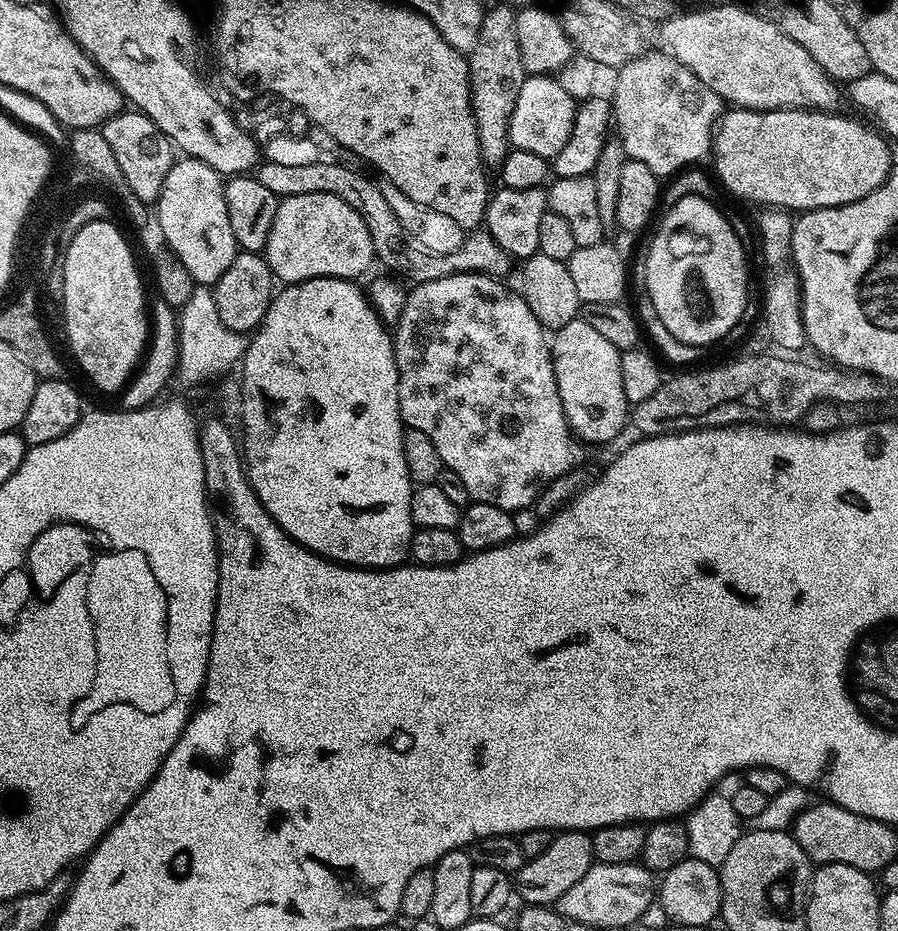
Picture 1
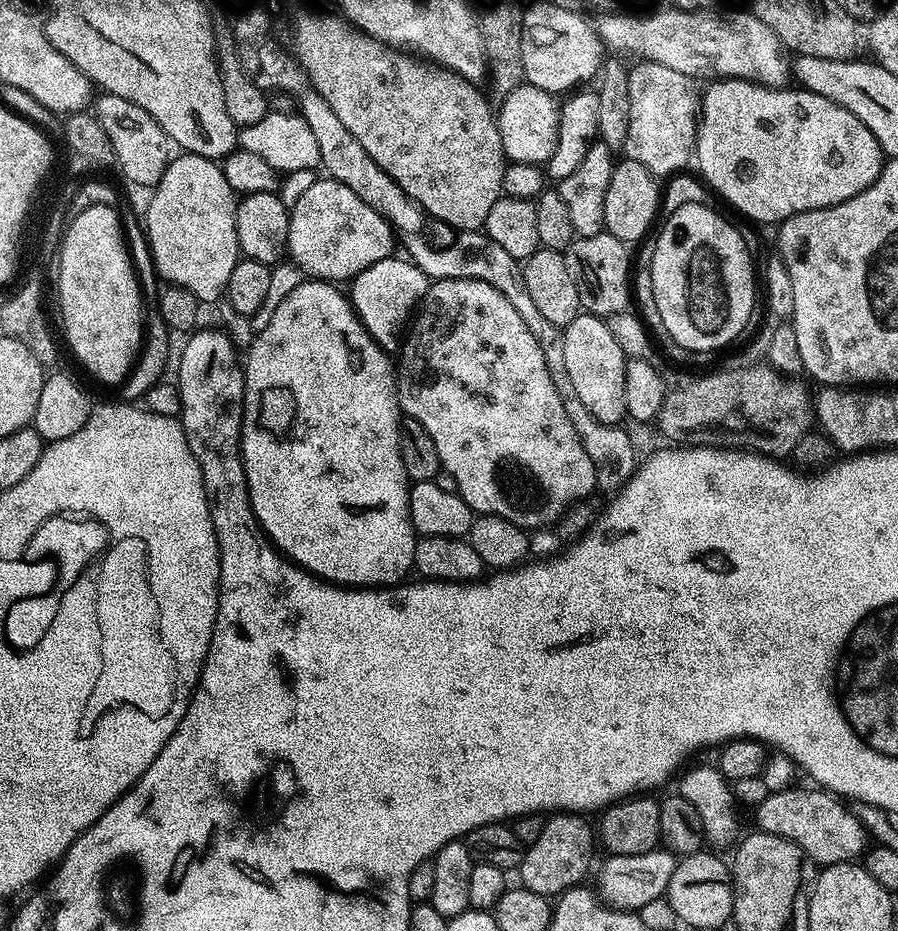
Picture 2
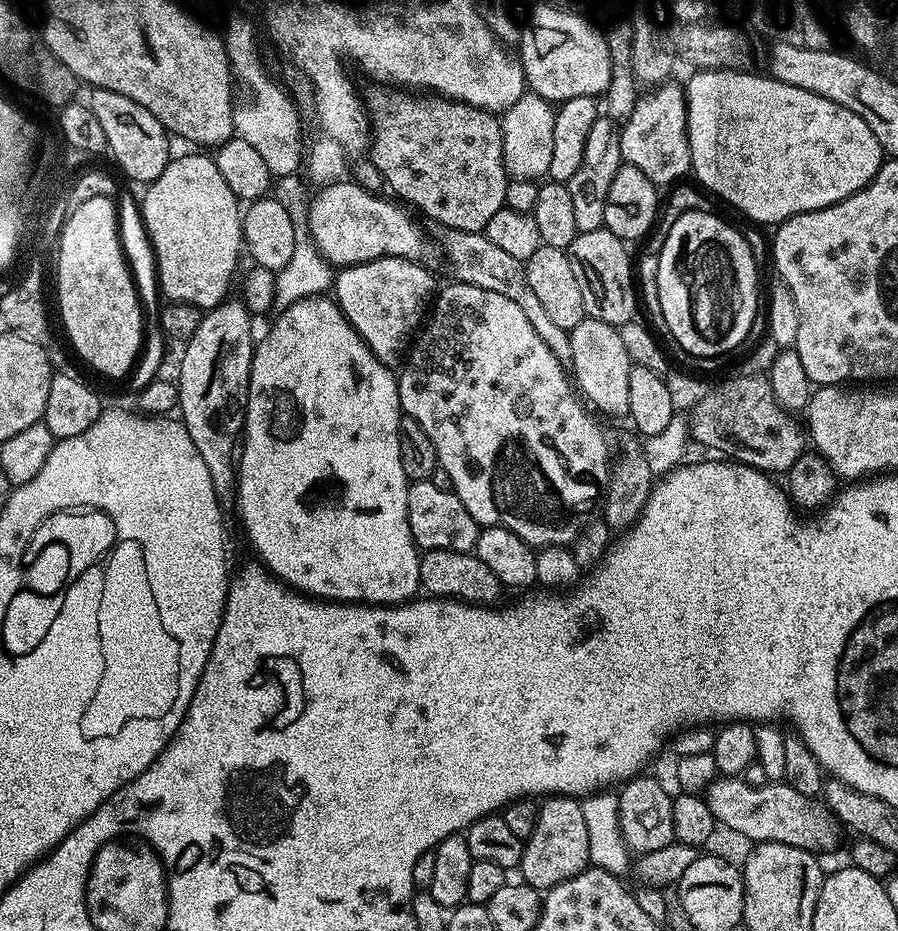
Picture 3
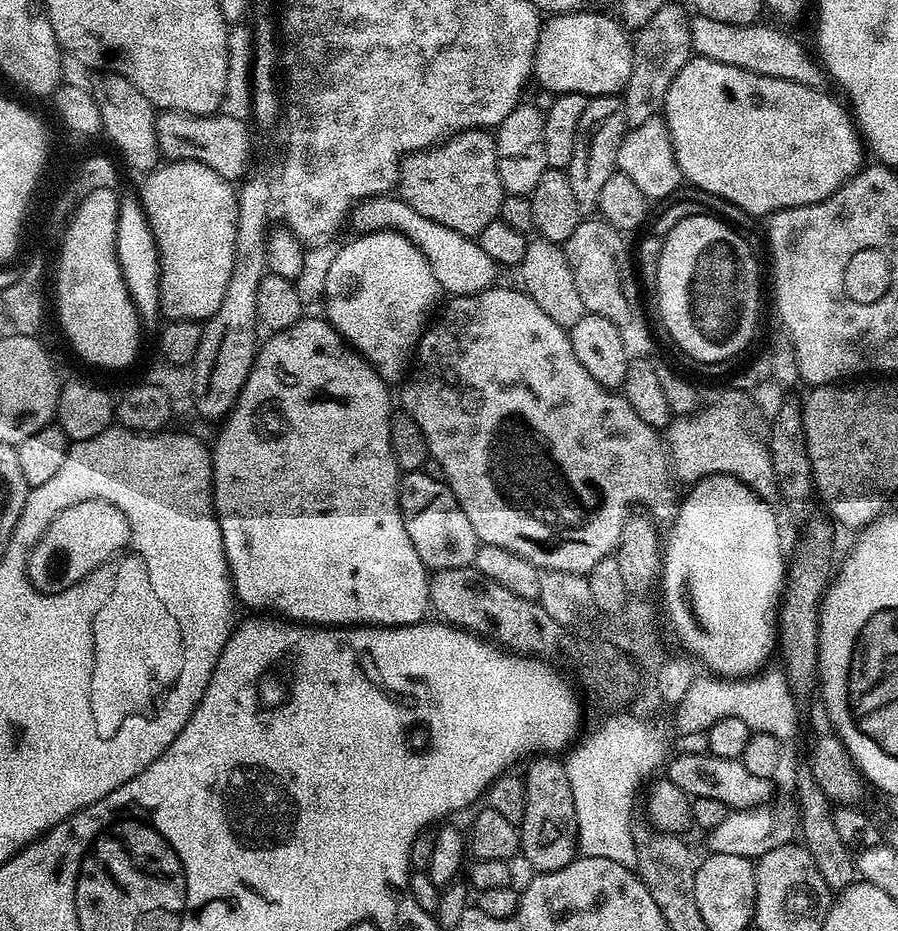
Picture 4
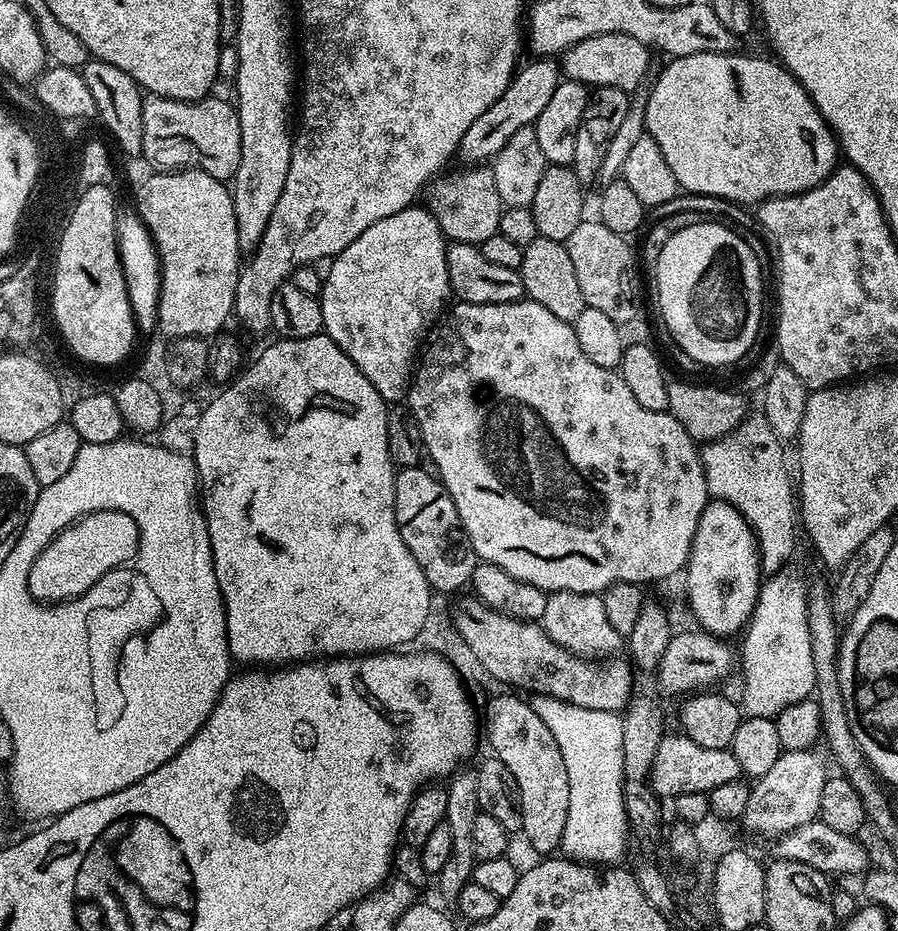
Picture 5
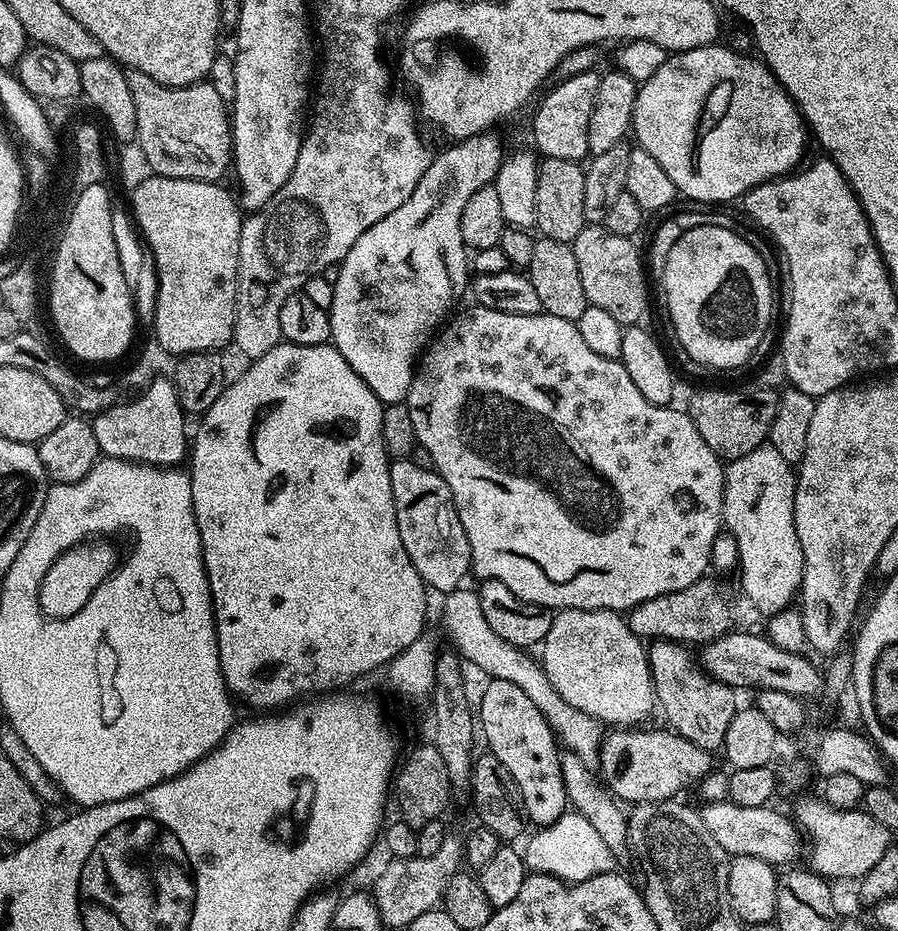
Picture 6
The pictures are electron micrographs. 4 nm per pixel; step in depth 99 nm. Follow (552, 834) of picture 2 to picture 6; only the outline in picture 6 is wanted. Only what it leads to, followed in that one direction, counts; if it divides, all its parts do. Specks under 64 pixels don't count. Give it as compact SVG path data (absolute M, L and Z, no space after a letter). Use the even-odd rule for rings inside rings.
M489 679L483 685L478 709L478 728L482 740L488 743L487 751L514 777L518 794L522 794L524 815L536 826L553 824L559 816L569 811L570 805L562 780L562 755L558 737L526 693L513 682Z

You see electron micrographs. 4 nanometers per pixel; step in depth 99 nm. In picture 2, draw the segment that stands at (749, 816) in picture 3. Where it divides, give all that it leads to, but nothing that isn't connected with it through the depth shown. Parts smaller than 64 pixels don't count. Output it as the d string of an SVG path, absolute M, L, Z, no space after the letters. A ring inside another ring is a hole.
M819 786L800 787L769 792L759 808L755 809L755 827L761 832L794 842L817 866L846 864L863 857L869 847L870 837L855 811L841 797Z

